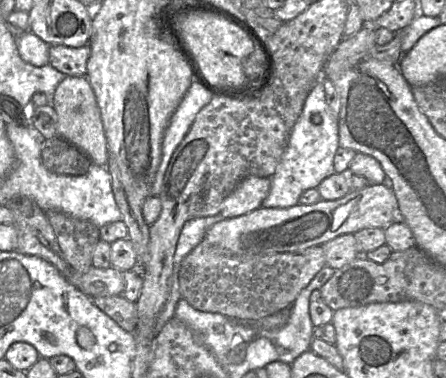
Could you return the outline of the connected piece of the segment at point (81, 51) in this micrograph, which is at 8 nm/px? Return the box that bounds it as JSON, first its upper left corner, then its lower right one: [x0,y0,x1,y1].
[49,45,90,76]

